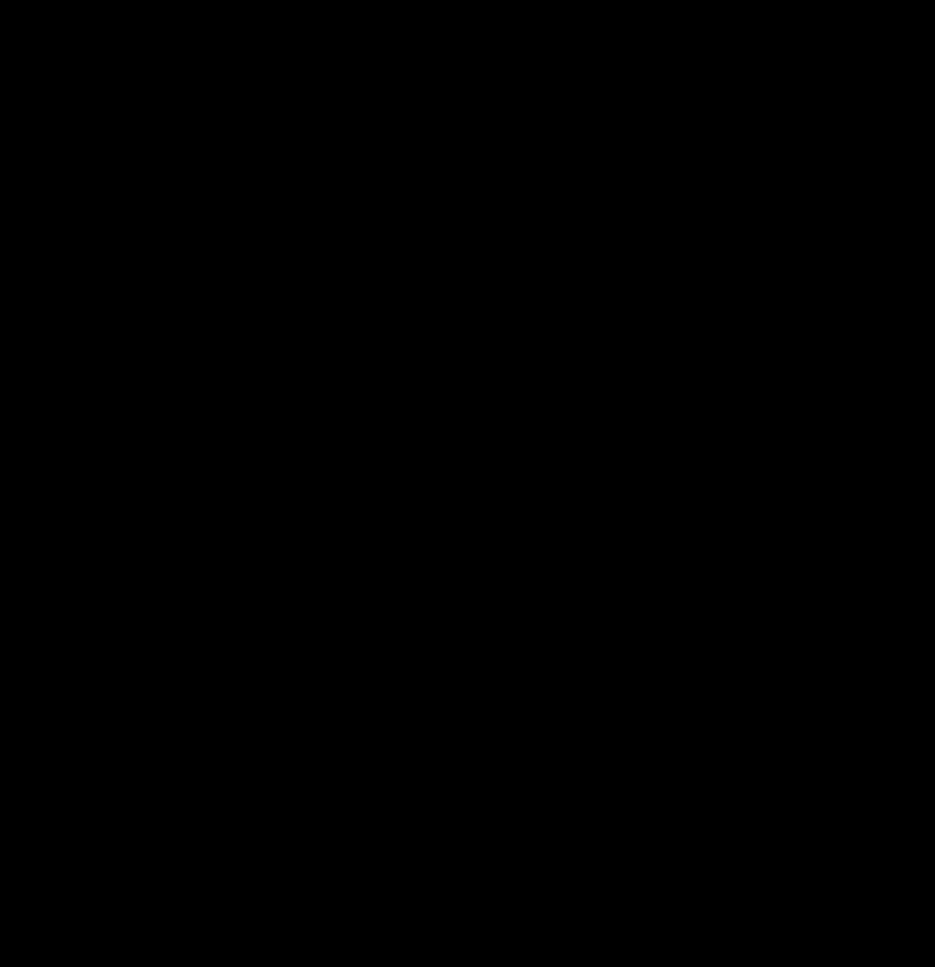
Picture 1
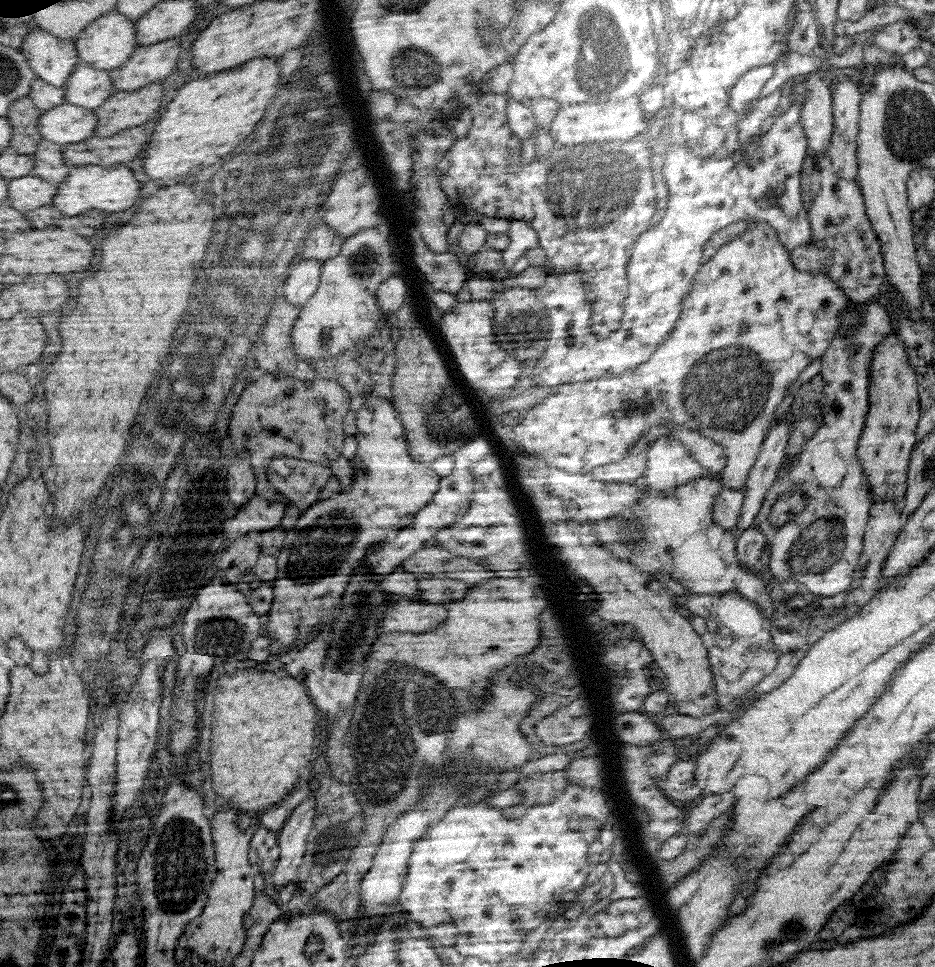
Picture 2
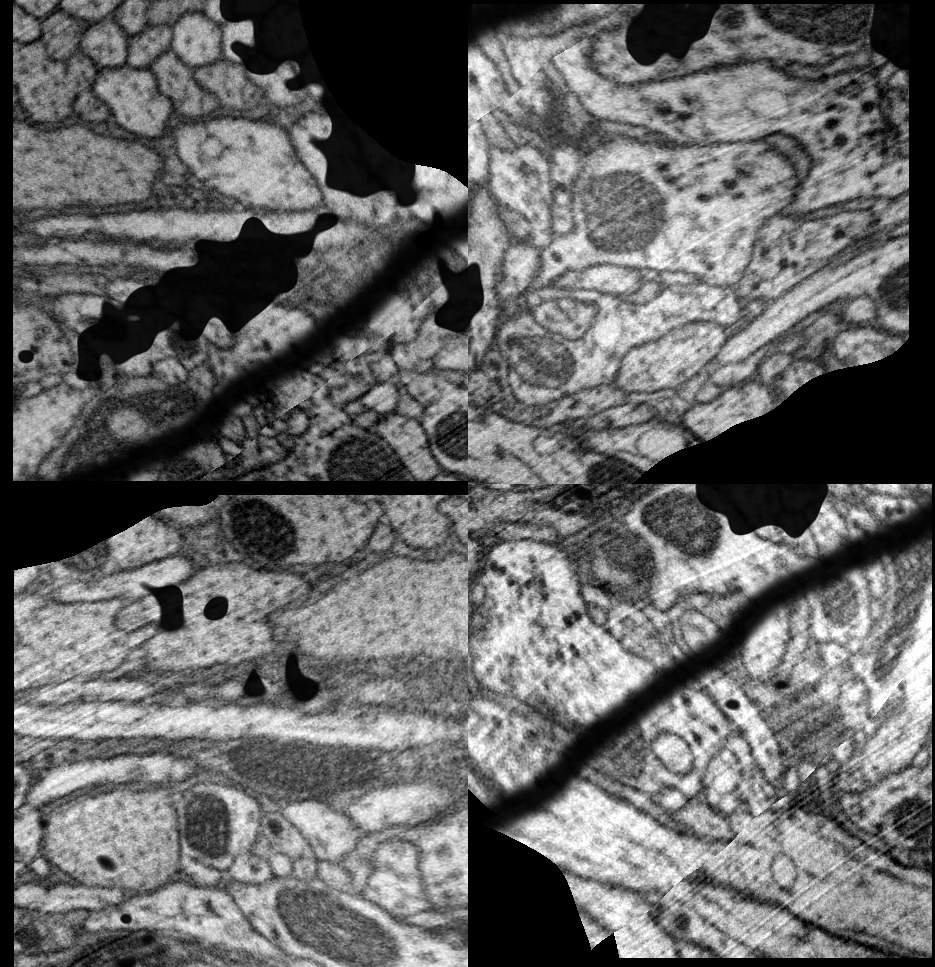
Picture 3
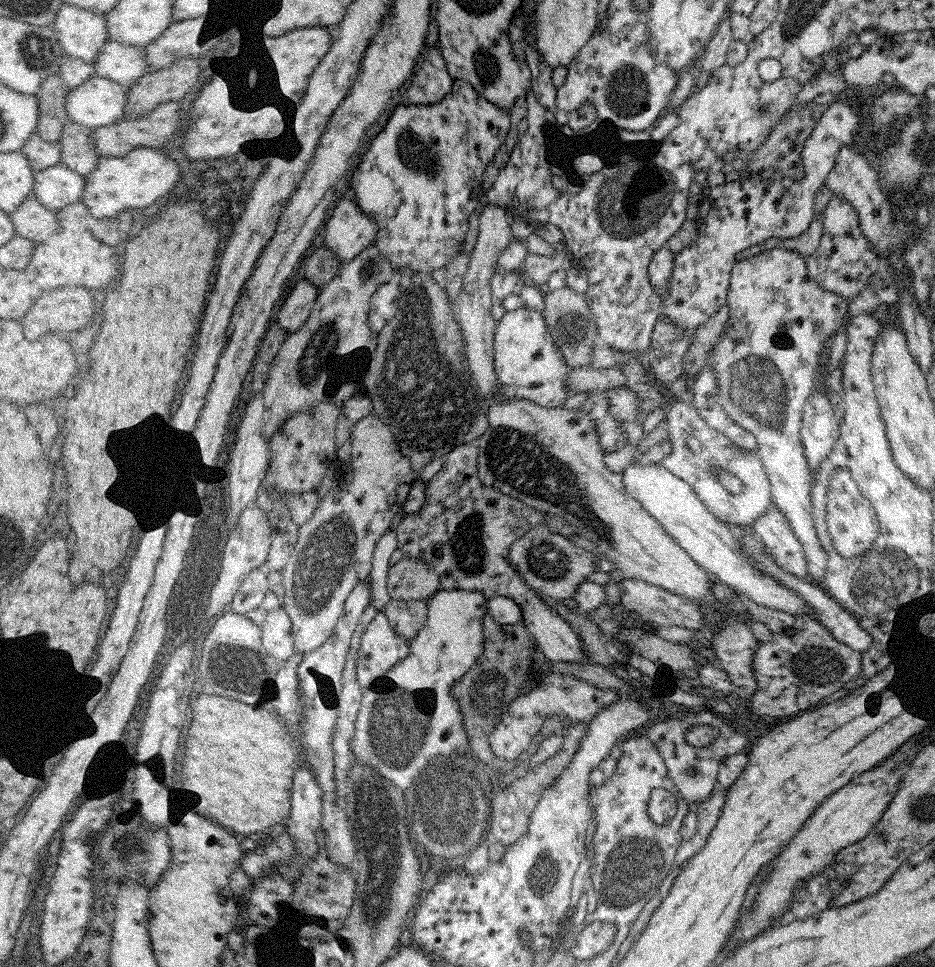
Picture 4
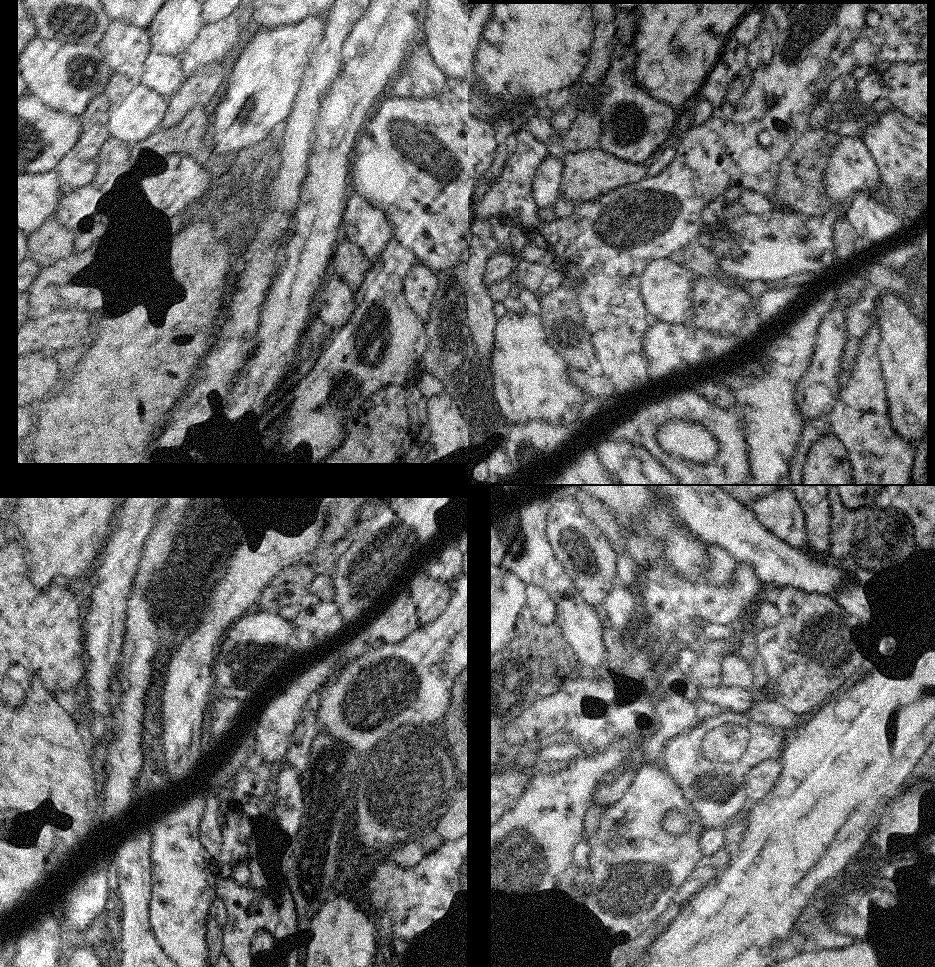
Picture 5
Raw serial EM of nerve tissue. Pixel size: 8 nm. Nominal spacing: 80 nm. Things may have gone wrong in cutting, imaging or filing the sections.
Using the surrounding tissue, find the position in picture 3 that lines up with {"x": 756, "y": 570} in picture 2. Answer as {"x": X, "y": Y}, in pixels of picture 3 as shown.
{"x": 499, "y": 322}

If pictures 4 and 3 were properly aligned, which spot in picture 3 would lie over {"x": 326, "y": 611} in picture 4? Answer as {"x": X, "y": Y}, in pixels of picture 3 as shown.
{"x": 292, "y": 936}

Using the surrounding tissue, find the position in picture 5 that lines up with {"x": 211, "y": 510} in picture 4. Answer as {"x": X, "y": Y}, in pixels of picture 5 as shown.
{"x": 217, "y": 515}

